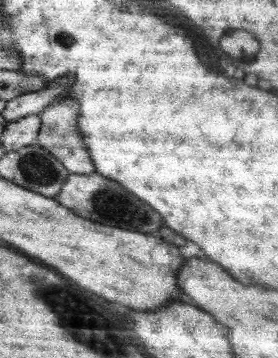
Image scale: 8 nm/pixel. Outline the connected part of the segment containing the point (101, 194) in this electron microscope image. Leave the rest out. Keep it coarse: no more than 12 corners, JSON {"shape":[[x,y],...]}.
{"shape":[[69,174],[54,199],[84,219],[154,234],[162,217],[117,181]]}

